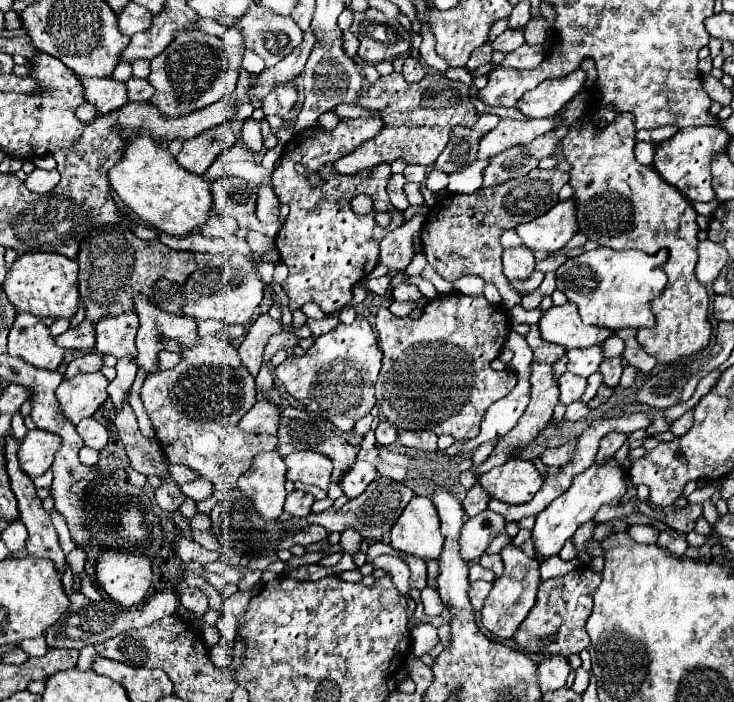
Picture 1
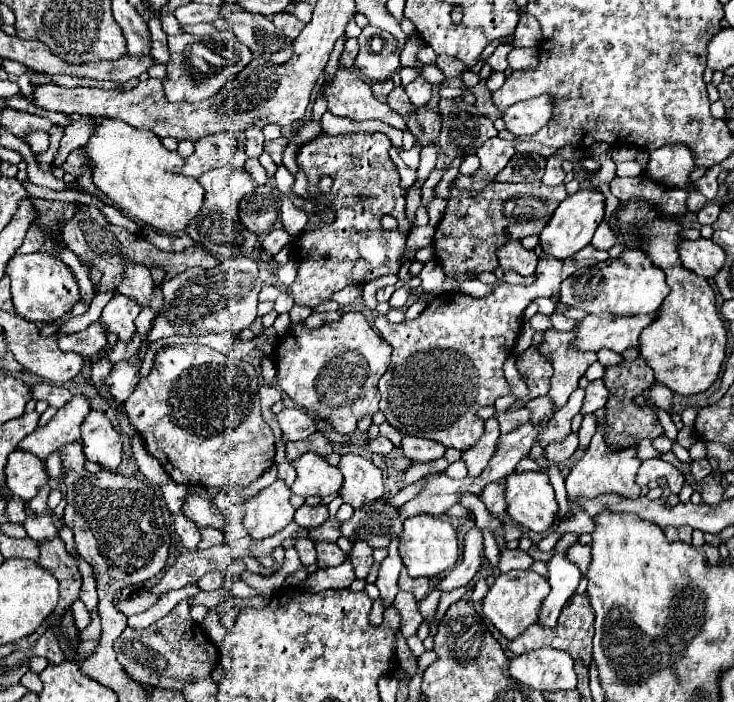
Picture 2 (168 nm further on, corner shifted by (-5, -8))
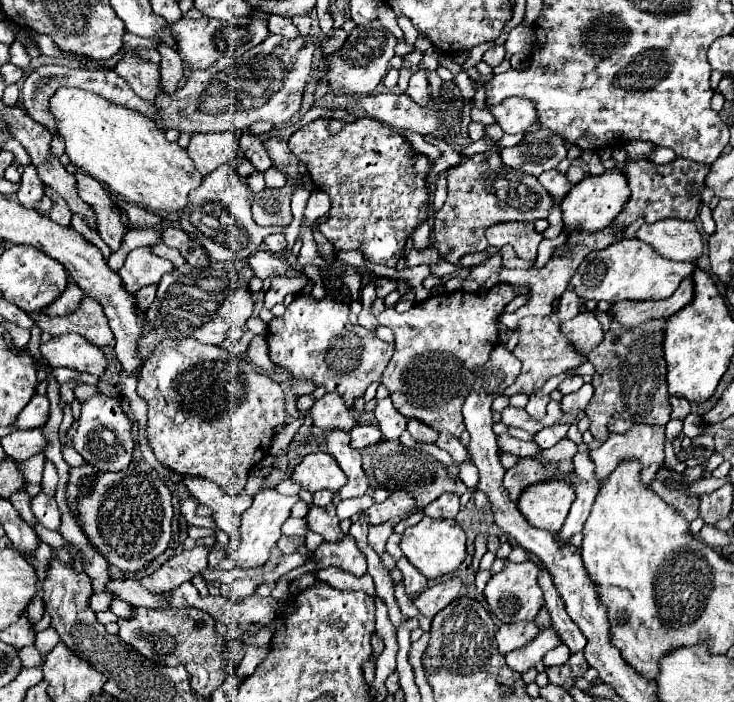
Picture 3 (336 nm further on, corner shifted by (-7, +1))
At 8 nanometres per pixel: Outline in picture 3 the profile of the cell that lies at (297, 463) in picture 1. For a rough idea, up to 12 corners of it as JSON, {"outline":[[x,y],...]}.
{"outline":[[306,454],[292,480],[308,492],[338,492],[346,474],[334,456]]}

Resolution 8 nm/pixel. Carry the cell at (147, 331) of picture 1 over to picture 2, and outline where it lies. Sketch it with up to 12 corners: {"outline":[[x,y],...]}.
{"outline":[[128,265],[118,291],[162,313],[164,297],[148,269]]}

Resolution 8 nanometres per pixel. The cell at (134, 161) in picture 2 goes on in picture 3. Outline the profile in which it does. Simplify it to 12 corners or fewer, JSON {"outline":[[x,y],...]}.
{"outline":[[62,86],[70,162],[130,204],[176,212],[202,182],[140,112]]}

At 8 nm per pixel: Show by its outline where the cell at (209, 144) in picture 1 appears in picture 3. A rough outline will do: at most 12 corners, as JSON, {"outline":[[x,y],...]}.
{"outline":[[234,132],[194,134],[186,150],[206,176],[236,156]]}

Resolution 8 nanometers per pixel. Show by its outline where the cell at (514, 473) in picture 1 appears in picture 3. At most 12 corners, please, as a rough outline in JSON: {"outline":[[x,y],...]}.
{"outline":[[570,484],[526,488],[518,508],[530,526],[556,534],[572,502]]}

